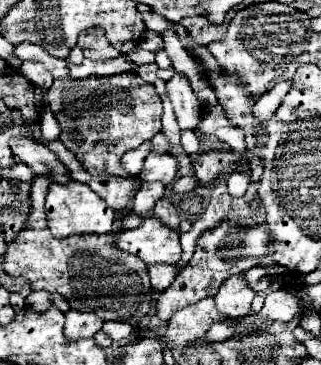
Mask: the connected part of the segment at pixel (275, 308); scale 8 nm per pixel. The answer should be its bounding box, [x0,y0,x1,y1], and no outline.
[243,289,301,323]

